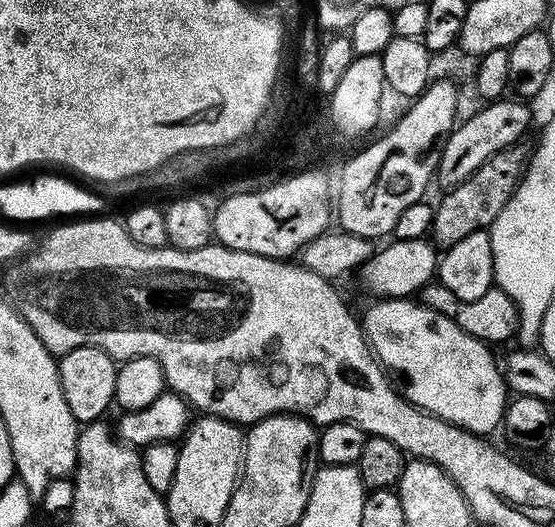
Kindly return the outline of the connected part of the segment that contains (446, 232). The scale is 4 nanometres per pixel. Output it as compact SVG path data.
M523 145L506 147L500 153L488 157L472 177L460 181L460 185L449 188L446 195L434 207L434 226L432 239L439 248L445 249L456 245L456 241L468 237L468 233L489 229L496 217L500 217L500 209L508 205L508 201L516 193L518 183L526 174L526 165L530 162L531 148Z

